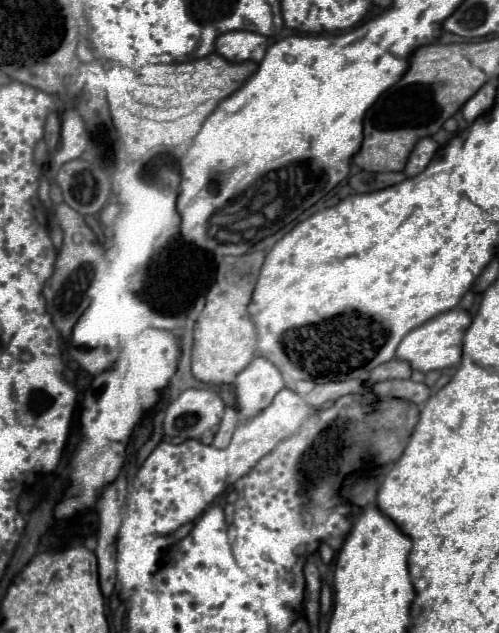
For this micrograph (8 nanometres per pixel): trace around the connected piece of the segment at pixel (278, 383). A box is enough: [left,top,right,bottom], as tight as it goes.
[234,358,284,420]

